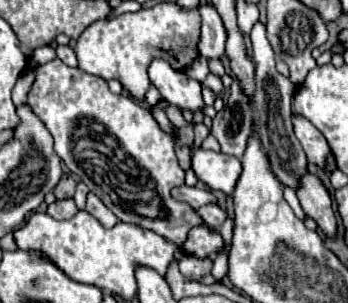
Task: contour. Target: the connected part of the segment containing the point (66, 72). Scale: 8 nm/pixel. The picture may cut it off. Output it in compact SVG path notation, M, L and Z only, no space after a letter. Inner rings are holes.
M60 59L36 67L28 107L50 131L54 151L70 173L86 183L120 221L162 235L176 245L176 259L186 257L182 245L188 231L204 225L204 219L188 203L172 199L172 187L184 185L184 171L178 165L172 139L144 107L128 95L114 95L104 79L72 69Z

